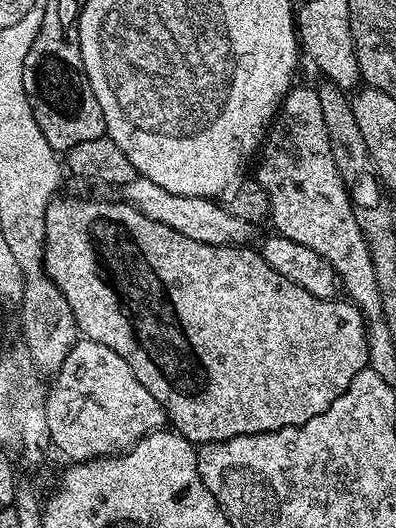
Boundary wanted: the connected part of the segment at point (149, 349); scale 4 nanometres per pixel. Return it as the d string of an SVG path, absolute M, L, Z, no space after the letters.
M56 197L45 209L45 245L43 246L43 269L57 285L57 289L69 301L75 325L80 336L92 339L101 345L109 345L117 357L125 357L129 361L129 369L157 397L167 415L167 422L180 435L196 445L220 443L242 435L256 435L266 431L276 431L286 427L300 427L305 421L313 421L345 389L349 389L349 381L357 377L367 367L367 322L358 307L342 298L322 299L313 297L301 285L283 277L265 261L258 250L251 245L205 245L201 241L193 241L177 233L177 229L169 229L169 225L161 225L161 221L152 221L145 217L130 203L98 203L95 199L62 199Z

